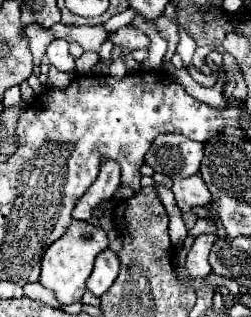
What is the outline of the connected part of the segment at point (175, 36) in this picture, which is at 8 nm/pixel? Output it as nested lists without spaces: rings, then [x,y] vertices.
[[[157,17],[155,21],[155,27],[157,27],[157,33],[161,33],[161,37],[165,37],[167,41],[167,53],[163,58],[163,64],[161,71],[165,71],[165,65],[170,63],[171,58],[176,52],[177,43],[179,43],[179,33],[177,33],[177,23],[169,17]]]

